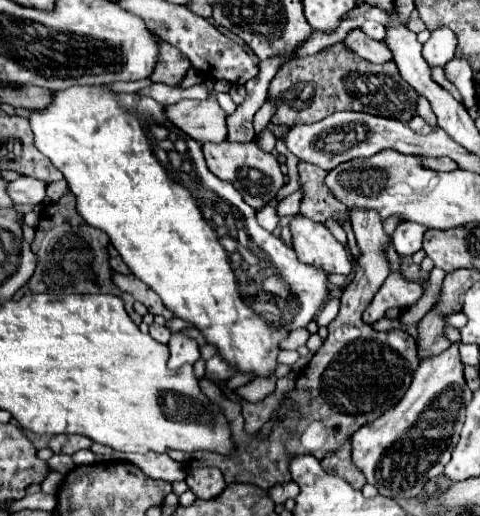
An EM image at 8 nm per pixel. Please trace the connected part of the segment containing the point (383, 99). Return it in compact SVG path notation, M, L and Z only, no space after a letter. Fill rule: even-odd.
M335 44L335 50L325 48L313 56L285 62L269 86L269 98L277 104L273 124L285 126L313 124L339 110L369 112L409 122L417 108L417 92L403 82L395 62L371 64L347 50L345 44Z

